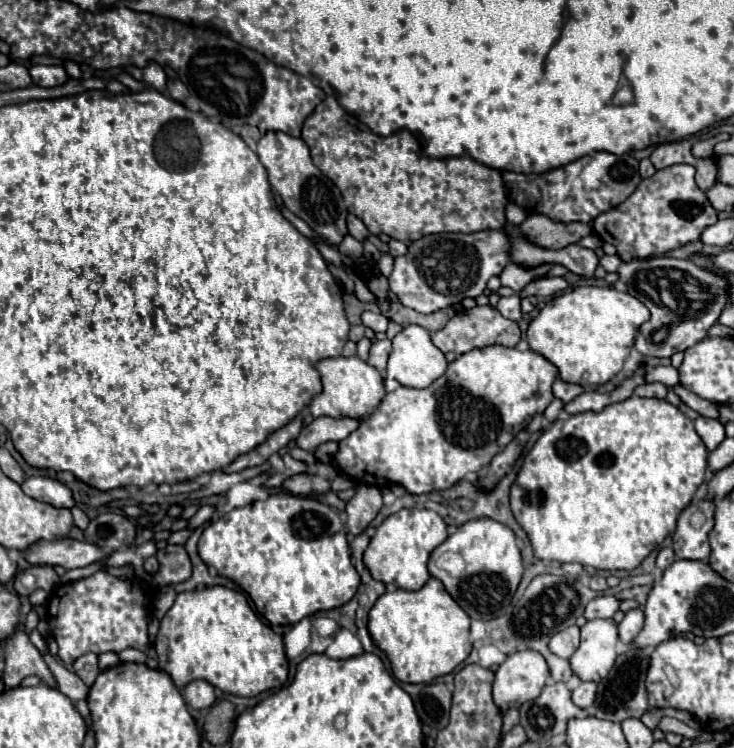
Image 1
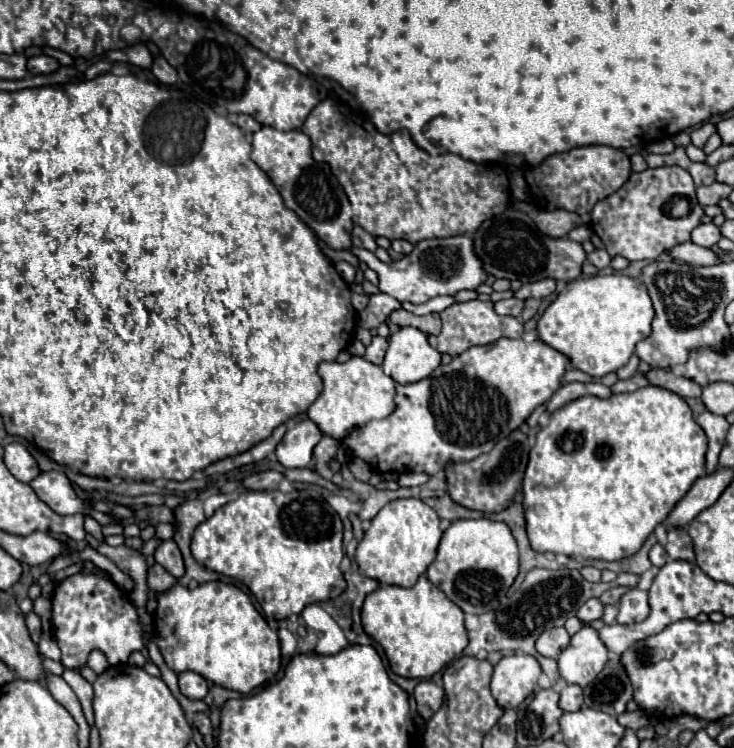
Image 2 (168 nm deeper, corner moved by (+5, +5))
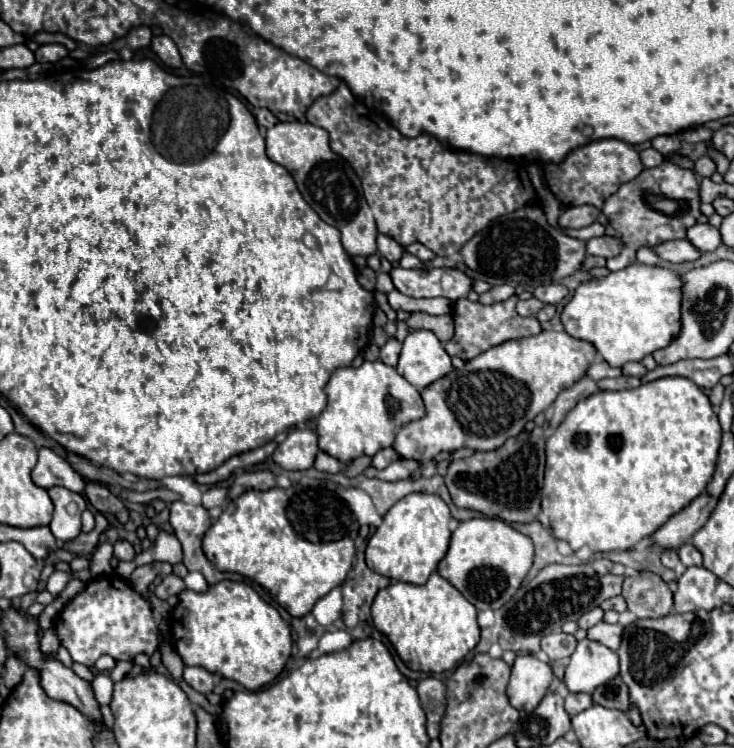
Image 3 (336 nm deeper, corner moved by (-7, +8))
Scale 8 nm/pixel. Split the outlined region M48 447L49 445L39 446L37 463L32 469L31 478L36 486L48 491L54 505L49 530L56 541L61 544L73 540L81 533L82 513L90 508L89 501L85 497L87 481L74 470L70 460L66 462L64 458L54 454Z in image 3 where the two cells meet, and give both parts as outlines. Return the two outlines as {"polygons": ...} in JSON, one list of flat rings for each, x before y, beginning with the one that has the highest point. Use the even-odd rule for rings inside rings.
{"polygons":[[[39,446,37,463,31,473,34,484,46,491,53,486,64,486,72,492,85,495,87,481,74,470,70,460,66,462,48,447]],[[53,486,47,491,54,505,49,530,60,544,73,540,81,533,82,513,90,508,87,497,64,486]]]}

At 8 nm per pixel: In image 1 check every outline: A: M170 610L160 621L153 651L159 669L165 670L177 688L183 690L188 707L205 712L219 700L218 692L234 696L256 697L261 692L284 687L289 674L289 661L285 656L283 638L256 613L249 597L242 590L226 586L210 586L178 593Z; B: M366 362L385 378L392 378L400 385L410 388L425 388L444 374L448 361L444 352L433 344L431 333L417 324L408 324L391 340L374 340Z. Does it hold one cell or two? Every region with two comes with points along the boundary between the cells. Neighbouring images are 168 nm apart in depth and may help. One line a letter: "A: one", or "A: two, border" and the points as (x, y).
A: two, border (183, 690), (193, 679), (204, 679), (217, 692)
B: two, border (392, 341), (388, 358), (385, 374)

